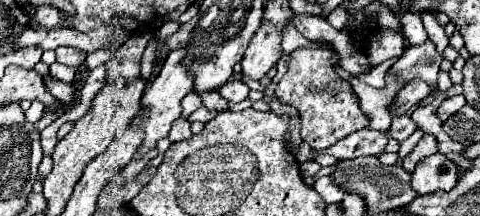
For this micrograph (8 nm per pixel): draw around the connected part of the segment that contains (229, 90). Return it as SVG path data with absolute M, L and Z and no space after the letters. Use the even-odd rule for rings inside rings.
M235 78L235 80L225 82L225 84L219 88L219 94L221 94L225 100L229 100L229 102L241 102L241 100L247 98L249 86L247 86L245 82L241 82L239 78Z

